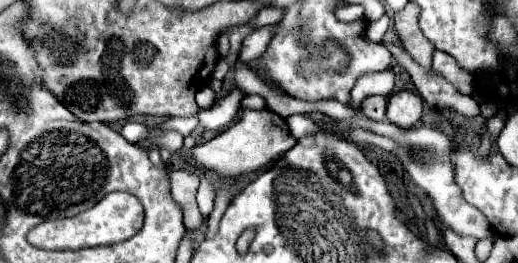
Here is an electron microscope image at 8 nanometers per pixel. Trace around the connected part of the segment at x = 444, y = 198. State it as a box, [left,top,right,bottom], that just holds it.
[337,113,497,241]

